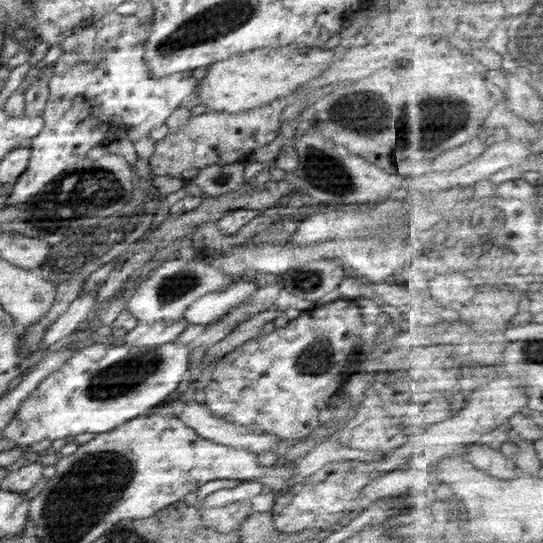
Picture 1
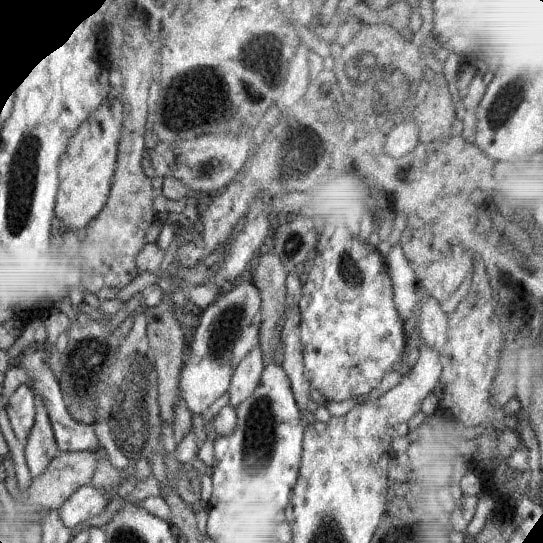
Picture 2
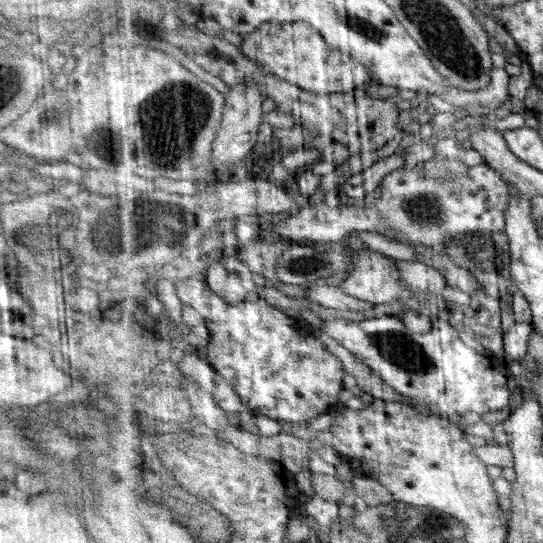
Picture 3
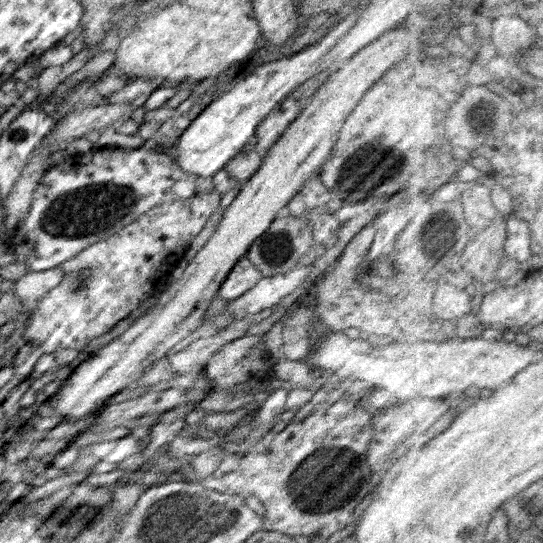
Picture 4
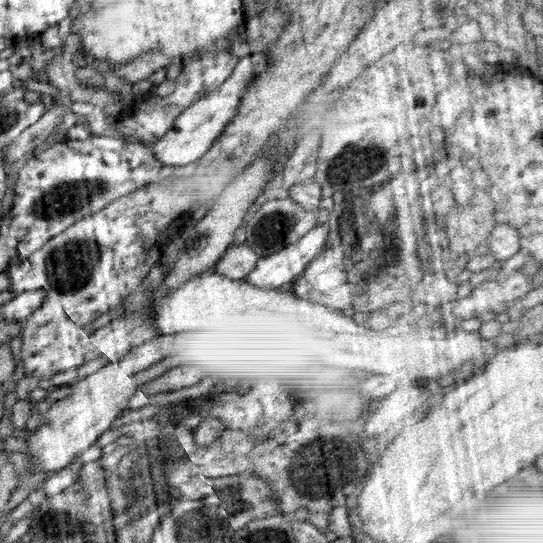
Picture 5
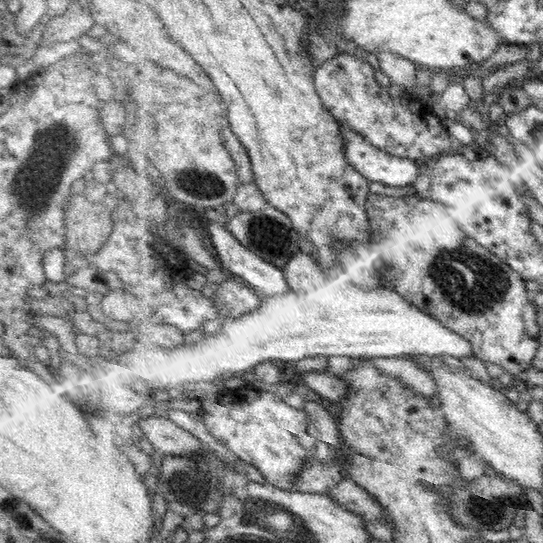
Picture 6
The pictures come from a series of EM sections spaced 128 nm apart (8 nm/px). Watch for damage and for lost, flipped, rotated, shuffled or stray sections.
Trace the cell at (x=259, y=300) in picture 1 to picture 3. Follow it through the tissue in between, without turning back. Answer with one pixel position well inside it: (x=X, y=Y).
(x=261, y=257)

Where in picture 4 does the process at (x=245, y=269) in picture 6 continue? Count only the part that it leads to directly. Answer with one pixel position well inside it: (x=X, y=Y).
(x=269, y=291)

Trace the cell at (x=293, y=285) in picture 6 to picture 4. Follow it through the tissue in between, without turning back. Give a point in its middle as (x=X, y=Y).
(x=244, y=275)

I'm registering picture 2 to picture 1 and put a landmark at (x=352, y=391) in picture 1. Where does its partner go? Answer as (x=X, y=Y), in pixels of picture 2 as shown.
(x=406, y=271)

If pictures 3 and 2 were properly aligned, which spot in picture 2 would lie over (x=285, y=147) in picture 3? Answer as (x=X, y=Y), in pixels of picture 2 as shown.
(x=162, y=210)

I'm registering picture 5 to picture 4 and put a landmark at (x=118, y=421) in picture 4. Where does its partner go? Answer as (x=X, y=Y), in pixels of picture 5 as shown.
(x=127, y=435)

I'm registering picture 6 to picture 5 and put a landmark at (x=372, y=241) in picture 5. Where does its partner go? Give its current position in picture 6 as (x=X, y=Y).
(x=177, y=254)

